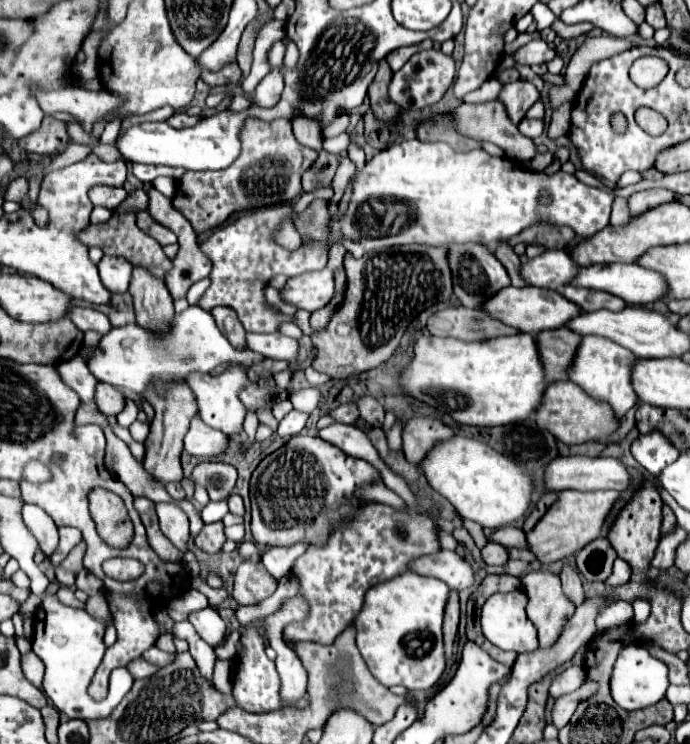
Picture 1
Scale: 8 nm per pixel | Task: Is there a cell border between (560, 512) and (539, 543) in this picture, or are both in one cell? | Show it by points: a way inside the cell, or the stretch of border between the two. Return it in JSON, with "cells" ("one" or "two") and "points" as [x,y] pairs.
{"cells":"one","points":[[546,526]]}

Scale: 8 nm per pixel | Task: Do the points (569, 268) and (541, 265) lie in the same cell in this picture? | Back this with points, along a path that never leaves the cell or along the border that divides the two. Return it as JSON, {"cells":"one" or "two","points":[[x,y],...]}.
{"cells":"one","points":[[554,263]]}

